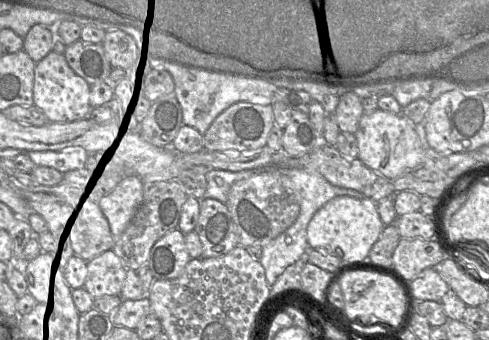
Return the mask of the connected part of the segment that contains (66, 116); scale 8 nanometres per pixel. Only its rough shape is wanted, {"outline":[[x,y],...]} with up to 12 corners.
{"outline":[[50,52],[36,63],[34,107],[50,123],[84,120],[91,86]]}

